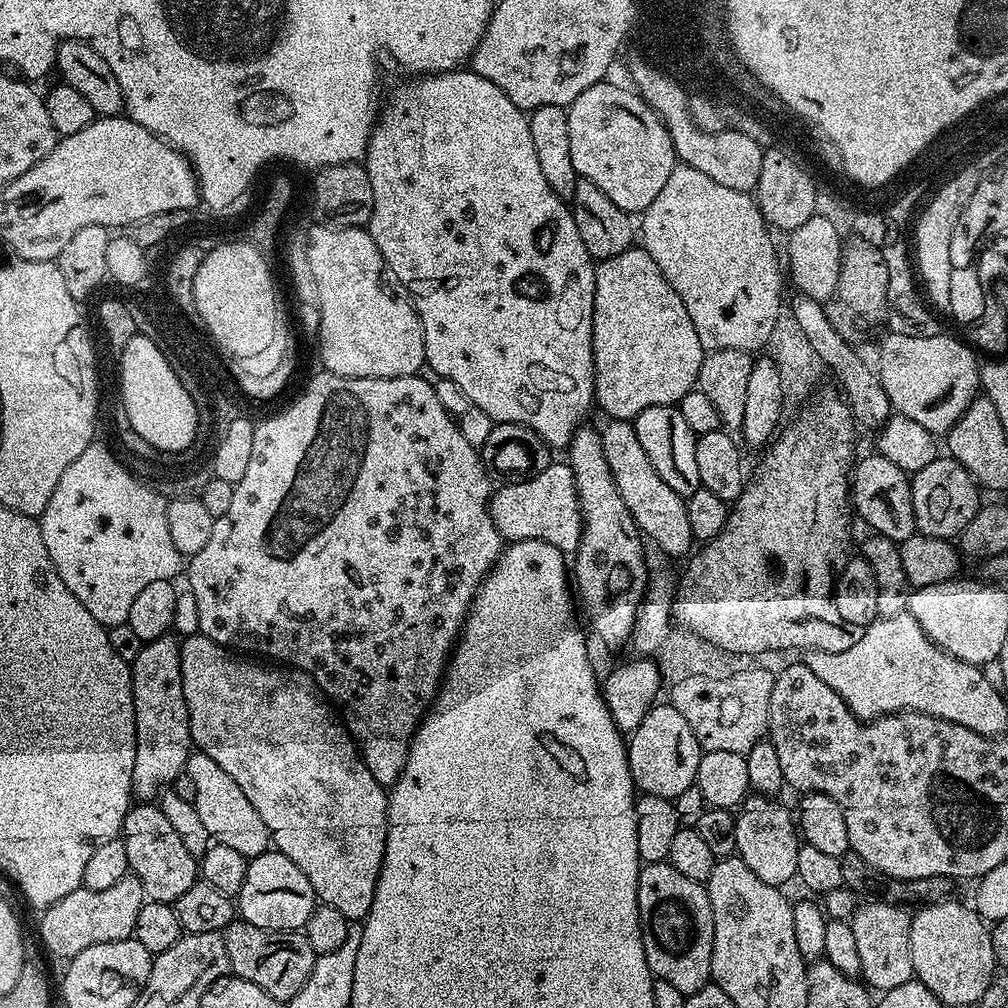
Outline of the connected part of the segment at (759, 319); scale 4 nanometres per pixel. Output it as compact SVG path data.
M677 163L670 178L666 178L666 186L662 186L662 191L654 198L654 202L650 202L650 206L642 214L641 220L644 221L641 224L639 221L638 236L639 239L640 236L644 239L641 240L642 247L650 254L650 258L654 258L654 262L658 262L658 270L662 270L666 282L670 282L670 286L674 286L674 294L678 294L678 298L682 298L682 306L686 306L686 314L690 314L690 322L694 322L694 330L698 330L698 342L702 342L705 353L718 350L742 350L752 354L755 353L755 348L763 349L767 345L774 322L777 321L779 310L782 307L780 291L783 290L784 284L780 281L782 260L781 257L780 260L776 257L776 244L772 241L771 236L773 233L770 231L769 224L765 222L760 207L756 205L755 195L752 192L730 190L730 186L721 186L718 182L714 182L714 178L702 174L702 170L694 170L689 164Z

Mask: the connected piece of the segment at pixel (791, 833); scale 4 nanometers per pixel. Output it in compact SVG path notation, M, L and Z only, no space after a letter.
M749 795L735 817L735 834L737 855L743 858L746 866L762 882L780 888L796 876L800 835L793 815L791 818L789 812L777 802L777 799L768 796Z

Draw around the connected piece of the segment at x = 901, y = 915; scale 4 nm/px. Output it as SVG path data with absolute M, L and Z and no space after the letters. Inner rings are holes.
M864 902L850 917L858 955L862 961L860 976L869 989L883 994L913 979L912 955L910 954L910 926L912 916L907 907L898 904ZM868 903L868 904L864 904Z

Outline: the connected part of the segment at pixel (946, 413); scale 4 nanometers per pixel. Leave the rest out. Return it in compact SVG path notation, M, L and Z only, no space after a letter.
M891 333L886 336L880 344L878 375L893 409L899 415L926 426L926 430L933 434L946 434L981 391L977 353L967 343L964 345L948 334L910 337Z

